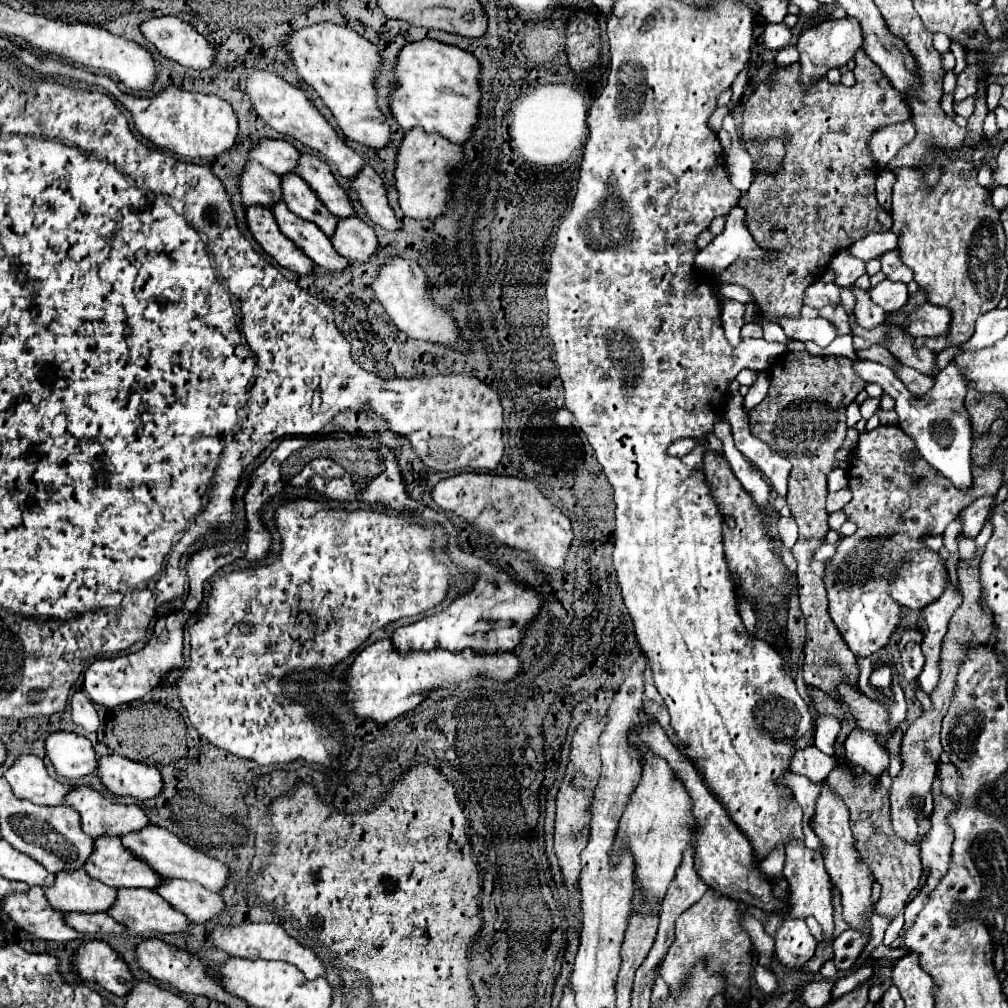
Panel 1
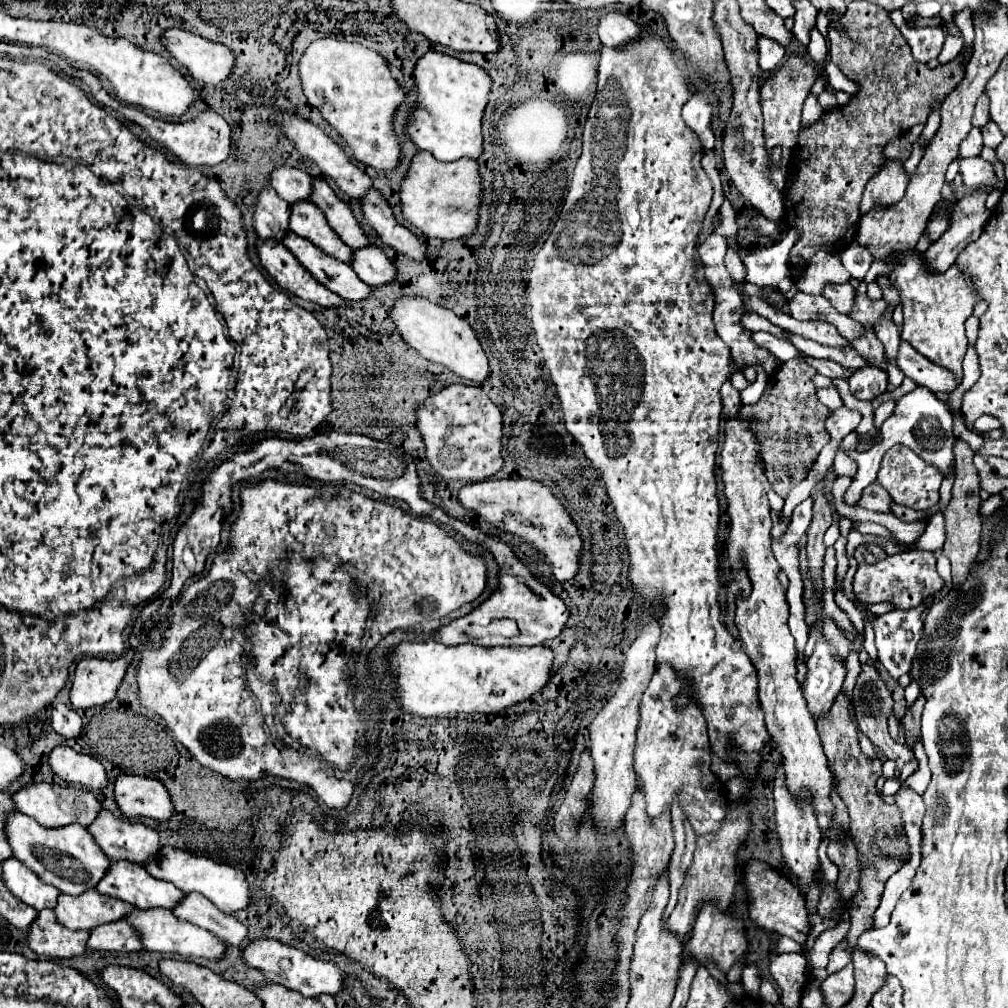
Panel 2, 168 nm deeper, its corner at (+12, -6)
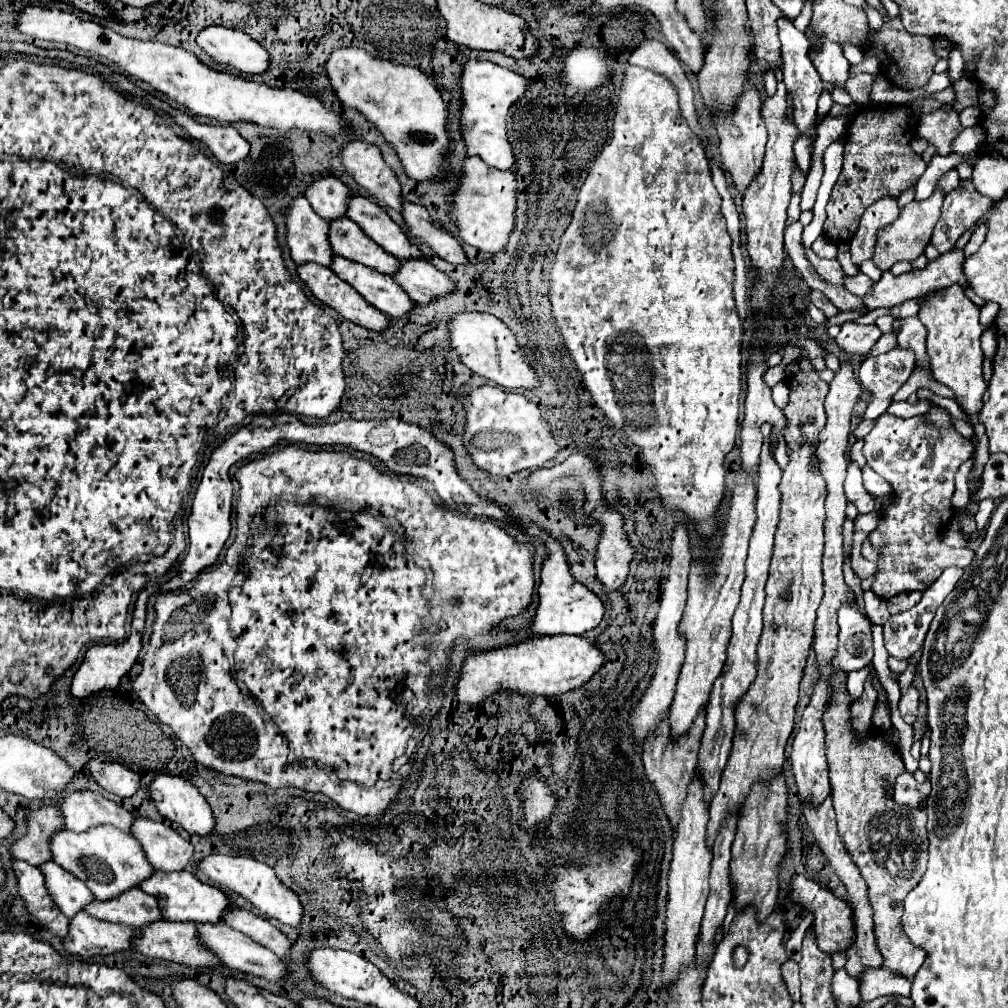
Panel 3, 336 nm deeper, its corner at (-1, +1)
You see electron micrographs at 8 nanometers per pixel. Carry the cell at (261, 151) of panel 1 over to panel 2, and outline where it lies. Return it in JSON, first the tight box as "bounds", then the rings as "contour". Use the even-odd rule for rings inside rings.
{"bounds":[271,167,313,205],"contour":[[[277,167],[277,171],[273,171],[271,187],[281,199],[293,205],[297,201],[309,201],[313,191],[313,177],[293,167]]]}

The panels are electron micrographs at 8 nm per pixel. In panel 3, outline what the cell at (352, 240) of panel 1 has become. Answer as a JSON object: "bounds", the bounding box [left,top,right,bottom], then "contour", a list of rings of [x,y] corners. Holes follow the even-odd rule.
{"bounds":[392,260,454,304],"contour":[[[400,260],[402,268],[398,268],[398,276],[392,276],[398,286],[418,304],[432,302],[434,298],[454,290],[454,284],[436,270],[428,260]]]}

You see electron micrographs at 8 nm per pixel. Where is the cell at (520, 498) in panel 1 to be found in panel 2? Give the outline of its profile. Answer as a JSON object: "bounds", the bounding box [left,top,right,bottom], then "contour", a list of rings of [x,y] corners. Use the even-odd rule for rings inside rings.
{"bounds":[459,479,583,581],"contour":[[[487,479],[481,483],[467,485],[459,491],[459,503],[467,509],[477,511],[481,517],[491,521],[495,527],[521,537],[545,555],[553,567],[557,581],[569,581],[579,573],[579,557],[583,541],[577,525],[565,511],[563,503],[553,491],[535,479]]]}

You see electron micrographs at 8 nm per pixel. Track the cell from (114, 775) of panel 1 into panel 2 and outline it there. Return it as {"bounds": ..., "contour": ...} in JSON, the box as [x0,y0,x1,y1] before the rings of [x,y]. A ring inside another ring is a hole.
{"bounds":[115,775,175,821],"contour":[[[139,775],[117,777],[115,801],[127,817],[149,817],[155,821],[167,821],[175,811],[165,785],[159,779]]]}

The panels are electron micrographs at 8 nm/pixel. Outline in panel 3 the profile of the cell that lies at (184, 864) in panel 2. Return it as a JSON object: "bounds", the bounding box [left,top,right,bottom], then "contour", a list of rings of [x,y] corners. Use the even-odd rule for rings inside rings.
{"bounds":[194,854,302,926],"contour":[[[210,854],[206,858],[202,858],[194,870],[200,876],[206,876],[210,882],[214,882],[218,888],[222,890],[230,890],[242,898],[246,898],[252,906],[256,906],[264,916],[268,918],[276,918],[284,924],[292,924],[298,926],[300,924],[300,916],[302,916],[302,906],[298,896],[288,890],[274,874],[274,870],[264,864],[258,862],[250,856],[222,856],[222,854]]]}

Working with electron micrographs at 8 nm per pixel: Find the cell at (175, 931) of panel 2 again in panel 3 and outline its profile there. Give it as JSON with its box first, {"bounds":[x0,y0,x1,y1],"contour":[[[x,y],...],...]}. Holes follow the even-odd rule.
{"bounds":[196,922,286,982],"contour":[[[224,922],[222,924],[196,924],[196,932],[198,932],[200,944],[206,946],[208,952],[214,952],[214,956],[218,956],[220,962],[224,962],[228,968],[236,968],[236,970],[242,970],[254,976],[262,976],[270,982],[278,982],[282,976],[286,976],[286,968],[280,964],[280,958],[272,950],[260,946],[246,934],[226,926]]]}

